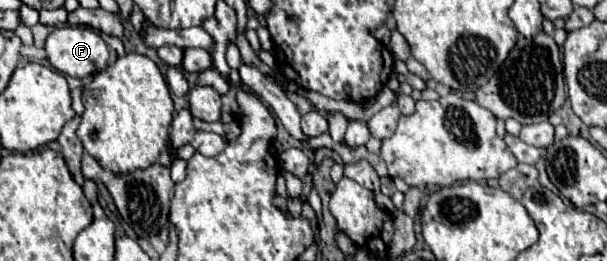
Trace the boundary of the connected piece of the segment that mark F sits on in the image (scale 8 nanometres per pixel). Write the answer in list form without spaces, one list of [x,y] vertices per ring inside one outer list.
[[[61,25],[45,39],[47,61],[71,77],[87,77],[105,69],[109,51],[105,41],[89,27]]]

